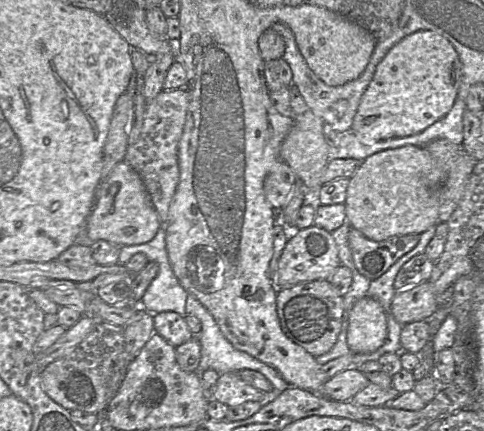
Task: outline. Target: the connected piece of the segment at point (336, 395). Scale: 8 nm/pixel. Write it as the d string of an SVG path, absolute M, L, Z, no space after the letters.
M358 369L343 370L321 387L318 395L336 402L345 402L365 388L369 380Z

